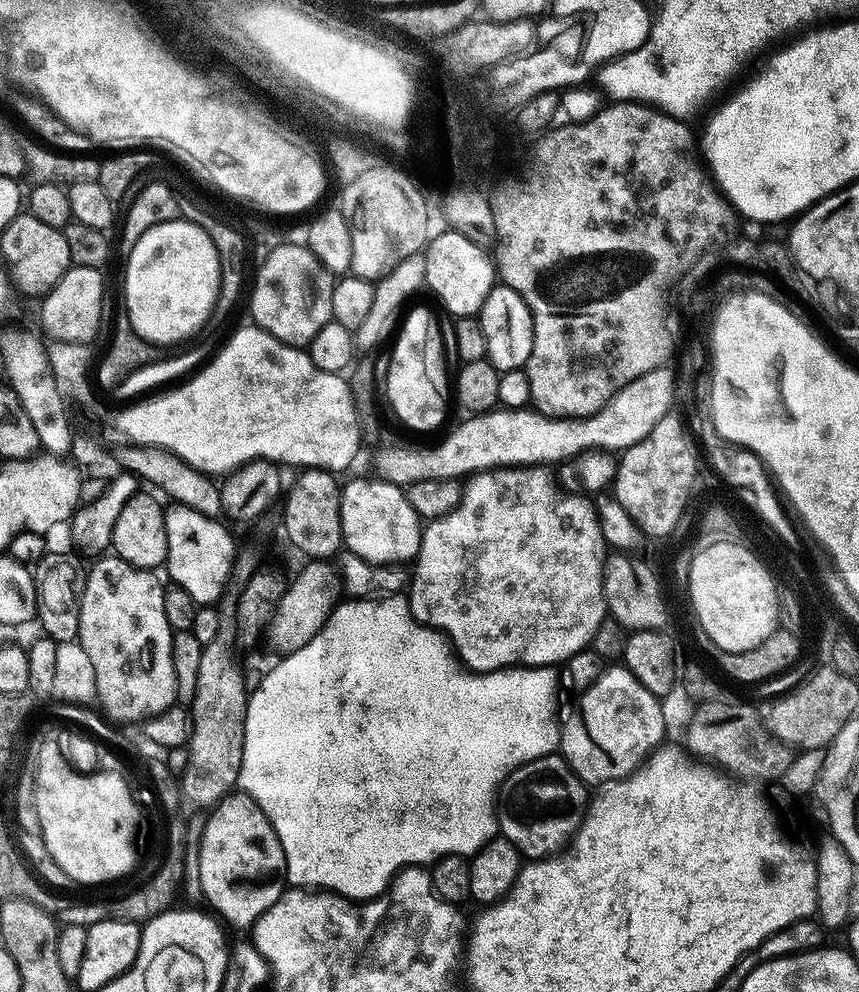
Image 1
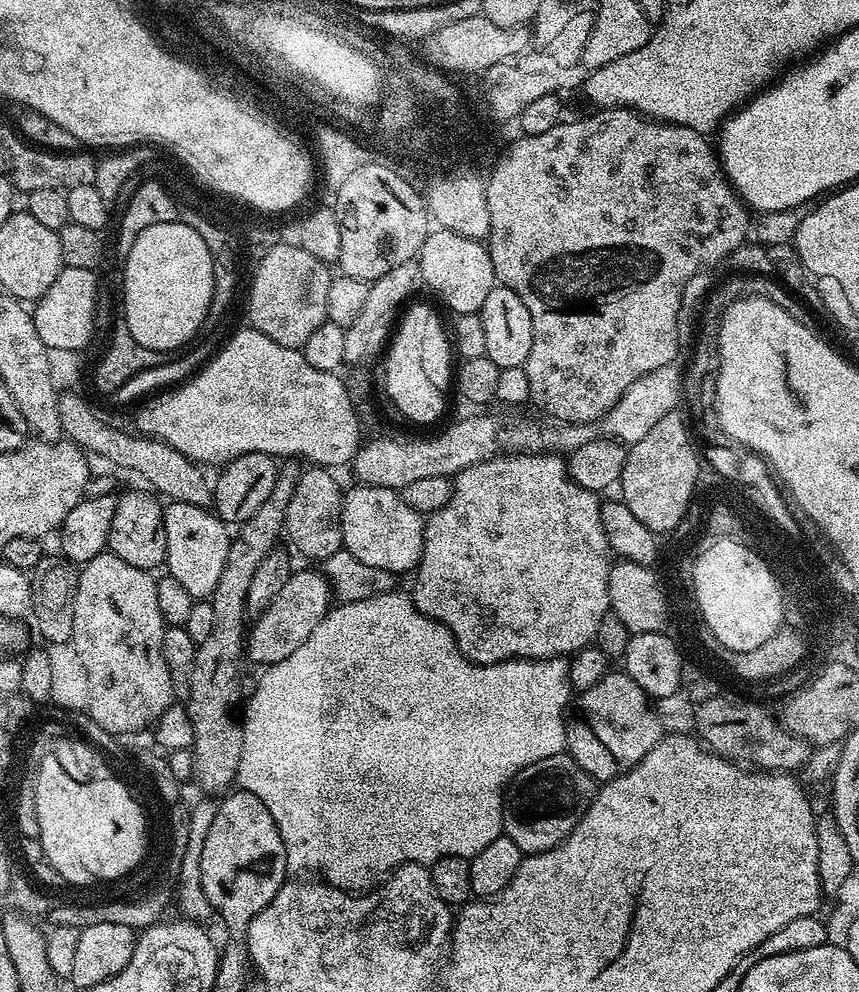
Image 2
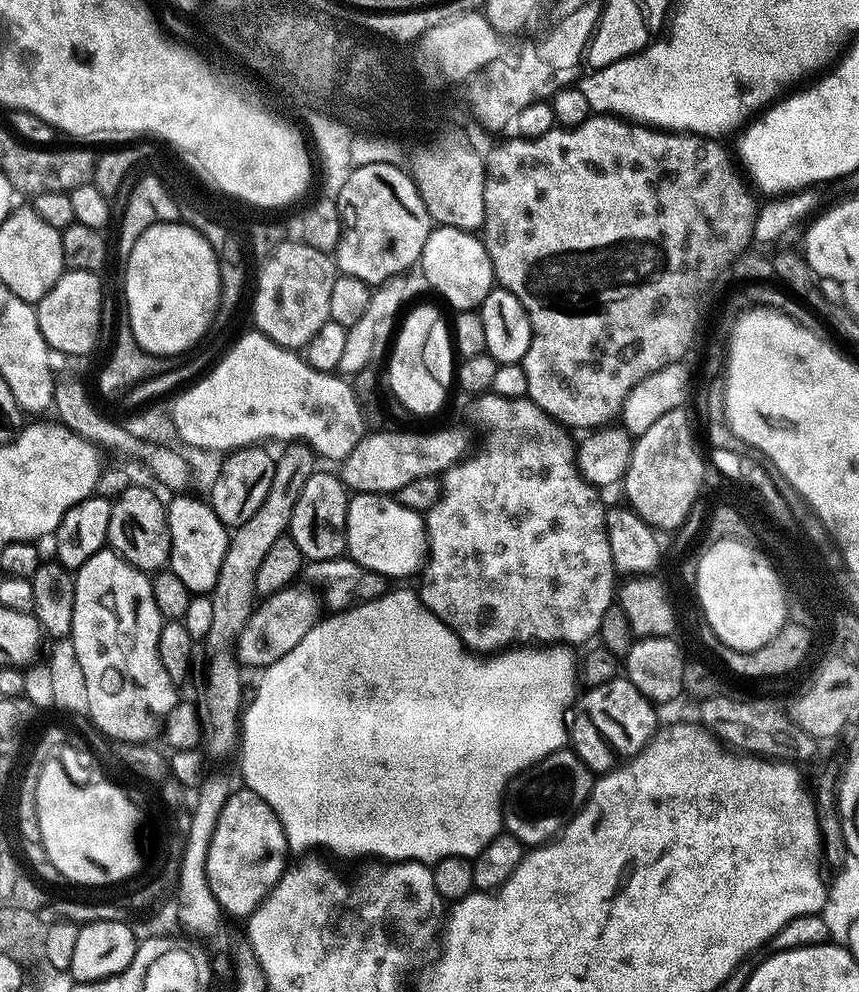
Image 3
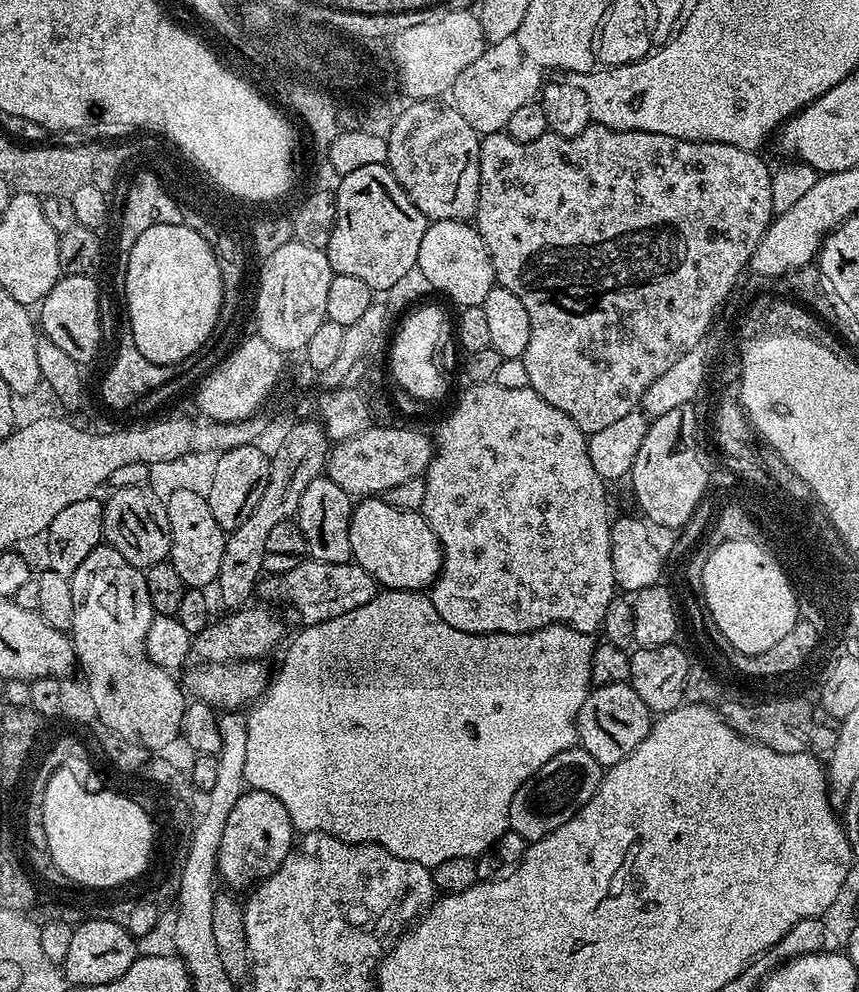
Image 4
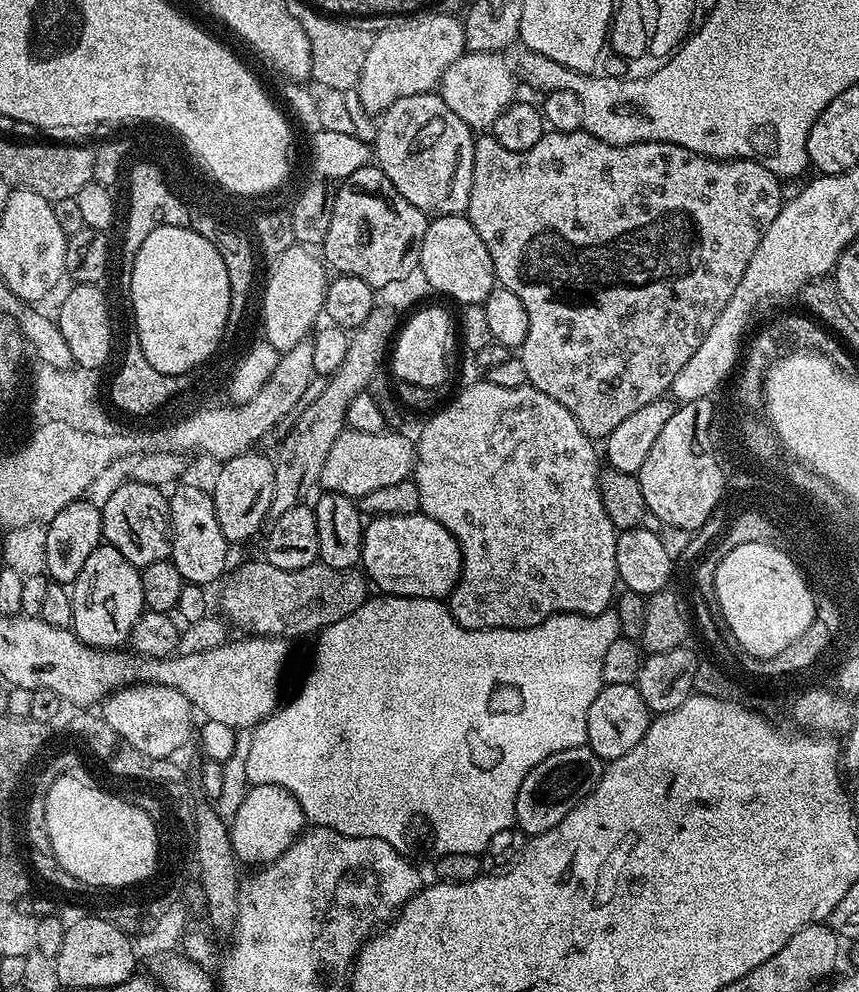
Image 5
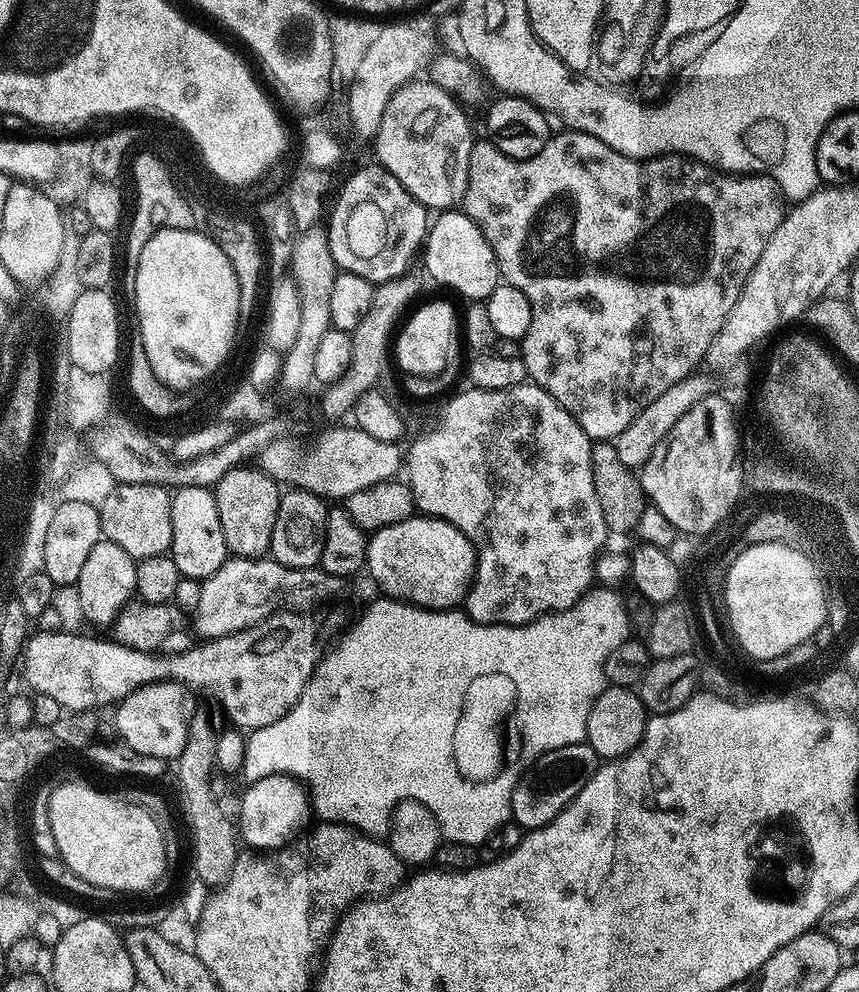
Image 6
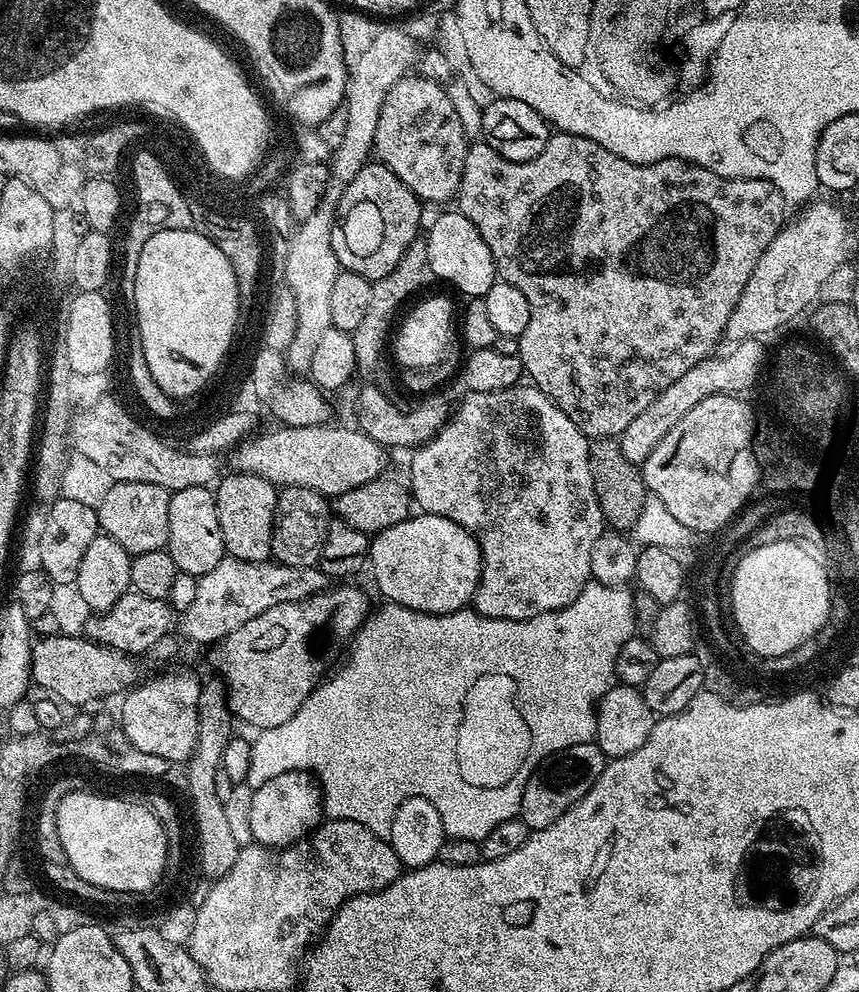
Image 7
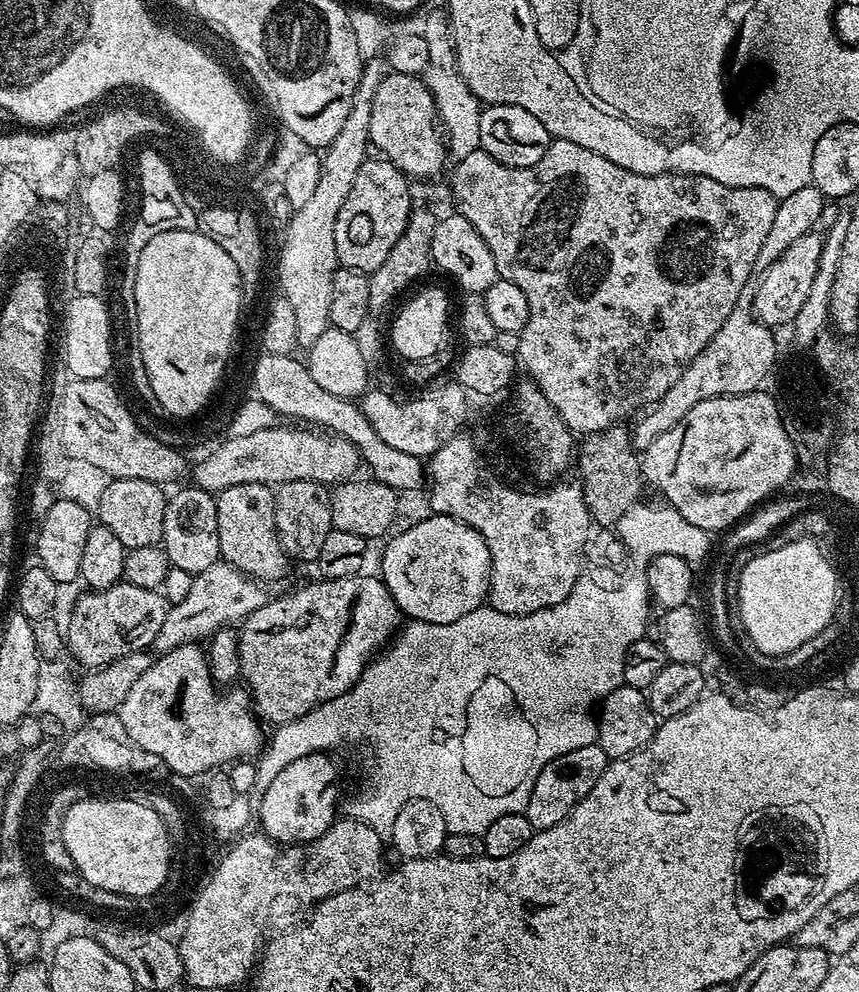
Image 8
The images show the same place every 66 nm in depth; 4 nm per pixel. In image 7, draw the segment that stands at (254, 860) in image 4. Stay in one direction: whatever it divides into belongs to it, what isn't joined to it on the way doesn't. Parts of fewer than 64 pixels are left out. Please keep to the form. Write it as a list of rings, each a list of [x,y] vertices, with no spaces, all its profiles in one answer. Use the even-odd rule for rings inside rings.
[[[283,772],[253,791],[250,796],[252,801],[248,804],[248,832],[252,835],[249,837],[265,848],[287,848],[303,841],[322,820],[322,792],[317,785],[316,788],[312,785],[312,780],[307,772]]]

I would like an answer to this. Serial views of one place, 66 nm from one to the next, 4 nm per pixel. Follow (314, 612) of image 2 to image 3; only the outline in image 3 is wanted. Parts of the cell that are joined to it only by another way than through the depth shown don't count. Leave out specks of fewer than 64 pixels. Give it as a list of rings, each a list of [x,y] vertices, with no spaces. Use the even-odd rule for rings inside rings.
[[[289,586],[282,591],[267,595],[253,609],[251,618],[236,639],[234,655],[236,660],[248,668],[263,669],[280,661],[306,636],[319,617],[319,603],[311,591]]]

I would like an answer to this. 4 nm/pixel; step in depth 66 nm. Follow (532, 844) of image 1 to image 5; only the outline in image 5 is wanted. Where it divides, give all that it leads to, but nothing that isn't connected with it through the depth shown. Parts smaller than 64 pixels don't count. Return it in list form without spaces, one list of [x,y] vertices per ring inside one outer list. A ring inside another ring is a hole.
[[[587,746],[550,754],[538,762],[538,766],[531,768],[526,778],[522,778],[522,786],[518,786],[515,827],[520,827],[525,837],[531,838],[558,826],[558,822],[562,822],[562,818],[566,818],[574,806],[578,806],[593,792],[597,782],[604,777],[605,767],[605,761]]]

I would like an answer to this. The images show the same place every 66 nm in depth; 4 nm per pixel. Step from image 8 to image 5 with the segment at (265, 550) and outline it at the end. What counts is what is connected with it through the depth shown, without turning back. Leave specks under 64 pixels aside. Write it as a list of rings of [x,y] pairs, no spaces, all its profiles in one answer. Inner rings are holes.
[[[251,450],[238,454],[234,458],[223,461],[219,465],[220,473],[216,476],[216,481],[210,484],[214,510],[218,514],[218,526],[222,526],[222,534],[228,539],[229,545],[236,546],[243,540],[248,540],[260,528],[260,523],[264,519],[269,519],[272,511],[272,499],[274,498],[274,470],[276,465],[271,455],[263,456],[259,450]]]

